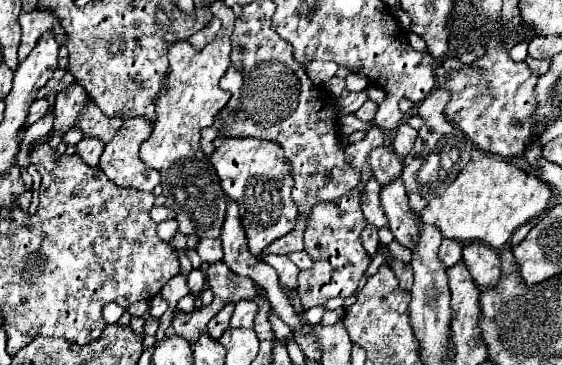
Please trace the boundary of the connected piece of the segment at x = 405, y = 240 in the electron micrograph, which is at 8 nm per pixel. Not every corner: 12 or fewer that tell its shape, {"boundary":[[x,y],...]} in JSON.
{"boundary":[[404,182],[384,186],[380,198],[394,238],[412,250],[418,218],[410,214]]}

